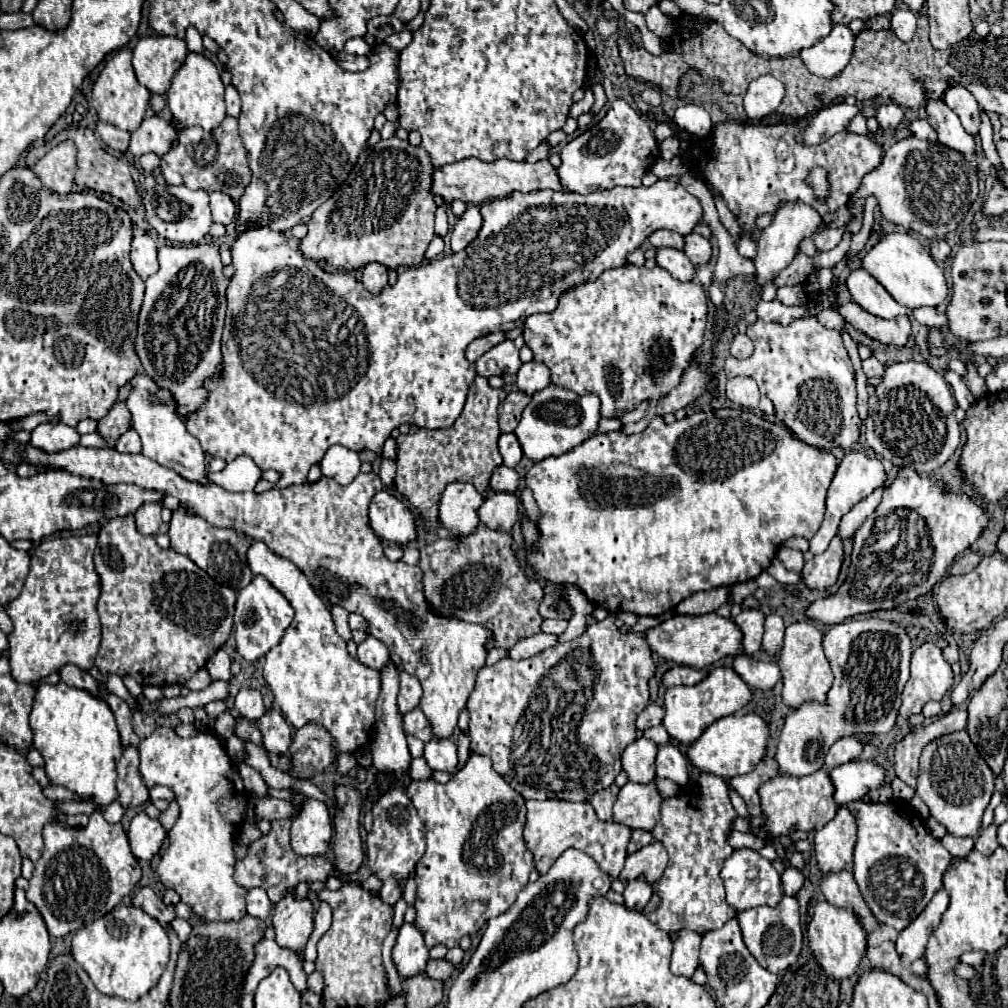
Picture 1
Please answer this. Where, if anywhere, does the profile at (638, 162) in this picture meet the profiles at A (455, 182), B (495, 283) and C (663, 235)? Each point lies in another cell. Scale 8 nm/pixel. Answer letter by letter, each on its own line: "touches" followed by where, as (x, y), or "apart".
A: touches (559, 179)
B: touches (602, 190)
C: apart

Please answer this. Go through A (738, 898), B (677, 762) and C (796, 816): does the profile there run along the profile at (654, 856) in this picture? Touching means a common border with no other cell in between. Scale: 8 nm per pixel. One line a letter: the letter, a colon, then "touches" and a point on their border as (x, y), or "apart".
A: apart
B: apart
C: apart

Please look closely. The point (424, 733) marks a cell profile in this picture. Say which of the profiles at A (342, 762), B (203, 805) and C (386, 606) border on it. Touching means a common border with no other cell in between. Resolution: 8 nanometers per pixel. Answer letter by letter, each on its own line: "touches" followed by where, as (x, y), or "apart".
A: apart
B: apart
C: touches (427, 720)

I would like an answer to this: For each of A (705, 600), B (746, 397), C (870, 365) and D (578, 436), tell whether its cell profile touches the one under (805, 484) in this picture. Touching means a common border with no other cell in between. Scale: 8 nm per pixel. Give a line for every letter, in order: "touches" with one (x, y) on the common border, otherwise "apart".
A: touches (698, 592)
B: touches (744, 408)
C: apart
D: touches (565, 452)

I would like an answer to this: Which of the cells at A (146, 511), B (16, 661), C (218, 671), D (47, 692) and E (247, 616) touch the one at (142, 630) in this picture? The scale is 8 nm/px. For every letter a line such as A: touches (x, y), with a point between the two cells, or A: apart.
A: touches (139, 531)
B: touches (97, 601)
C: touches (212, 656)
D: apart
E: touches (234, 611)

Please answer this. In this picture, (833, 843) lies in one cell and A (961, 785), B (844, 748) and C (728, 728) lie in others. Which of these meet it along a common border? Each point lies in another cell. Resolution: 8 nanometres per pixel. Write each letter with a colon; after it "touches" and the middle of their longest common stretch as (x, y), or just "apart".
A: apart
B: apart
C: apart

